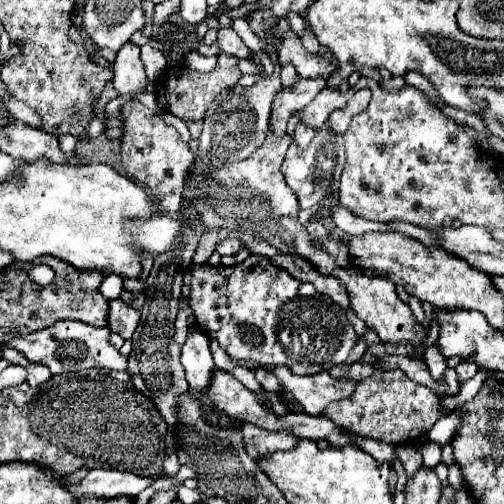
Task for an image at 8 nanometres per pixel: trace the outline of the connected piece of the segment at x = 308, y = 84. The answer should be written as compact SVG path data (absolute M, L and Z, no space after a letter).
M300 76L292 86L282 86L282 90L274 96L274 102L272 102L272 116L268 122L272 132L276 136L284 136L286 122L292 116L292 112L298 108L304 108L324 86L326 86L324 80L304 80Z

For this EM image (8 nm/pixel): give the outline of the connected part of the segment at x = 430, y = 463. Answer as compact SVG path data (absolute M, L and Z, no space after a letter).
M428 440L426 444L420 446L420 450L422 450L422 454L424 454L424 464L426 464L428 468L434 468L436 464L440 464L440 452L442 452L442 450L440 450L440 444Z

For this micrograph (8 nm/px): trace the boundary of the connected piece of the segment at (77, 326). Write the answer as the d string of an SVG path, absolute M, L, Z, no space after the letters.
M58 320L50 328L32 332L30 336L12 338L6 342L6 346L12 346L20 350L30 362L46 364L52 374L64 374L64 372L76 372L84 368L106 368L106 370L126 370L128 358L124 358L112 344L110 344L110 330L108 328L96 328L86 322L78 320Z

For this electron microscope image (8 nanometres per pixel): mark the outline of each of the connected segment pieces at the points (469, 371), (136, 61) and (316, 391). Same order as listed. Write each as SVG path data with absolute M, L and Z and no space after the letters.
M460 362L460 364L456 366L456 374L458 374L458 382L460 382L460 384L466 382L466 380L470 380L476 372L478 372L478 366L472 364L472 362Z
M128 42L116 54L112 82L114 82L116 92L124 98L132 98L132 96L144 92L144 88L150 80L144 72L144 64L140 60L140 46Z
M234 360L234 366L246 366L248 370L264 368L264 370L272 372L280 380L282 388L286 392L290 392L294 396L294 400L298 400L310 415L321 415L330 402L350 396L350 392L356 386L350 380L338 382L328 372L318 372L318 376L304 376L302 378L298 374L288 372L284 366L274 366L274 368L272 366L258 366L250 360L246 360L246 362Z

